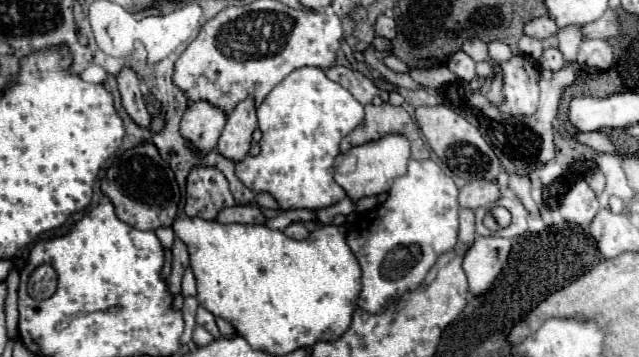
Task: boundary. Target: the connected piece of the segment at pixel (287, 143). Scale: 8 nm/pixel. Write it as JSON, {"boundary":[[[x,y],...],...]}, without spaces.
{"boundary":[[[309,66],[293,70],[265,96],[265,100],[257,108],[259,130],[263,134],[259,142],[261,152],[257,156],[249,156],[237,162],[235,176],[255,194],[257,192],[271,194],[283,210],[297,210],[297,208],[319,210],[333,206],[347,196],[345,190],[333,178],[333,162],[335,156],[339,154],[339,142],[363,122],[363,116],[365,116],[363,106],[355,102],[351,92],[347,92],[341,84],[329,80],[325,76],[325,70],[309,68]]]}

